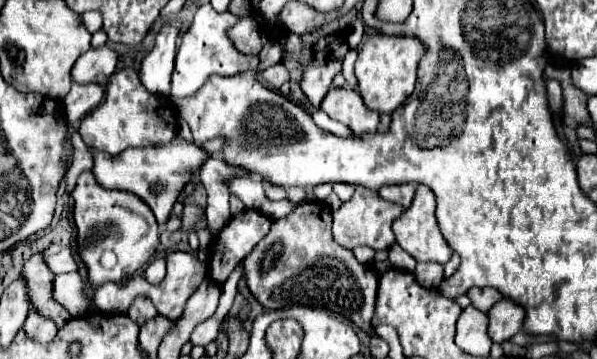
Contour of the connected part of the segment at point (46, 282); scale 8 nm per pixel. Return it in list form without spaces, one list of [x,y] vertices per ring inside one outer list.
[[[41,253],[33,255],[25,263],[23,275],[27,275],[27,281],[31,283],[31,305],[37,307],[43,315],[51,317],[57,323],[57,327],[63,327],[63,323],[69,321],[71,315],[63,305],[59,305],[53,299],[53,277],[55,277],[55,273],[47,267]]]

